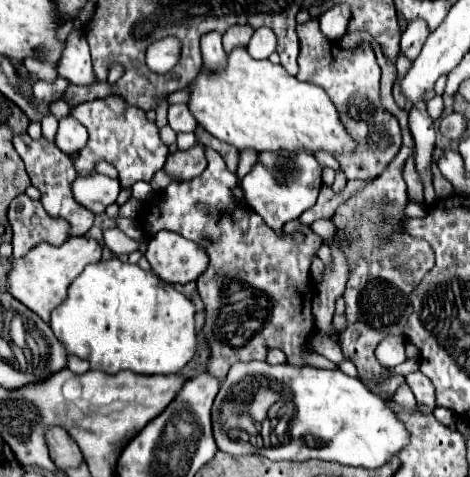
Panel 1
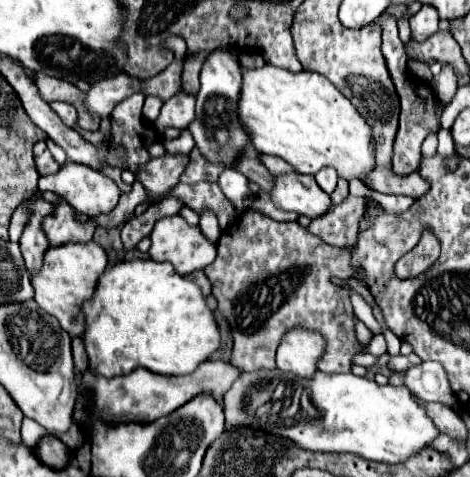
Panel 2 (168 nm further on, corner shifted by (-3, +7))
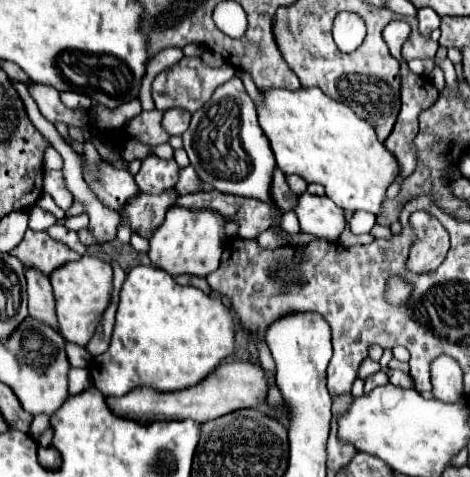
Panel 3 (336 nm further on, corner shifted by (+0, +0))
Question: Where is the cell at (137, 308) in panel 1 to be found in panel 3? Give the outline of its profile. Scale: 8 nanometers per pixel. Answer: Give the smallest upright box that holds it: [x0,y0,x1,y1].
[90,265,234,397]

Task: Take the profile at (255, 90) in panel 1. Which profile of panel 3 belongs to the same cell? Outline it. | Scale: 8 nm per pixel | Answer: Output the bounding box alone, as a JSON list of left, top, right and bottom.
[256,87,398,213]

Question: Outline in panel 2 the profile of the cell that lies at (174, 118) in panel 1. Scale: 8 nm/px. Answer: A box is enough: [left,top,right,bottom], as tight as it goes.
[153,92,195,134]

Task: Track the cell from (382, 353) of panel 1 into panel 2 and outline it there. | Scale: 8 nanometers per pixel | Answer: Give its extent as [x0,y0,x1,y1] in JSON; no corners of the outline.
[367,334,387,356]

